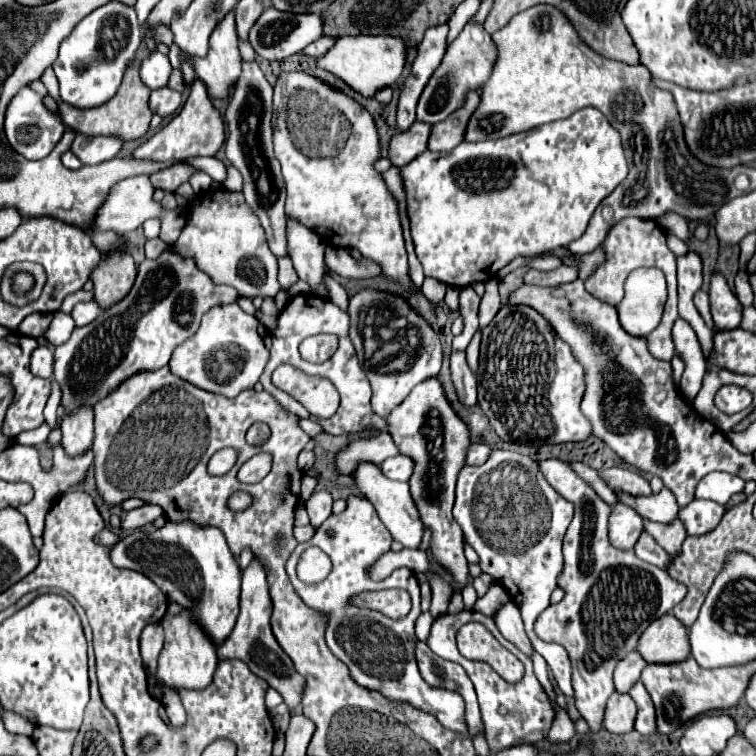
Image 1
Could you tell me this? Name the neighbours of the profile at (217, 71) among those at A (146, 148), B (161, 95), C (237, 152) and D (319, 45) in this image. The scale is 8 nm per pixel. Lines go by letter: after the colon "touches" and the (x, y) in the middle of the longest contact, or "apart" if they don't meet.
A: touches (206, 87)
B: apart
C: touches (240, 73)
D: apart

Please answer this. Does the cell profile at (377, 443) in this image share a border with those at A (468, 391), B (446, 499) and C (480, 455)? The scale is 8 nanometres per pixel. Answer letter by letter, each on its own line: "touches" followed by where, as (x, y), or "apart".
A: apart
B: touches (393, 441)
C: apart

